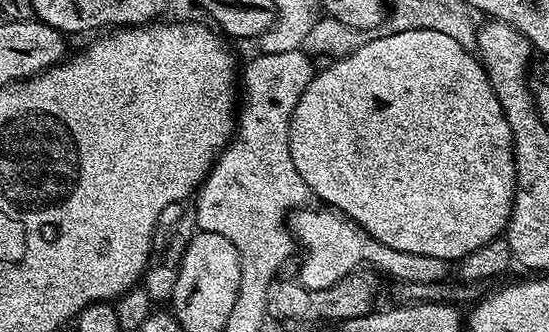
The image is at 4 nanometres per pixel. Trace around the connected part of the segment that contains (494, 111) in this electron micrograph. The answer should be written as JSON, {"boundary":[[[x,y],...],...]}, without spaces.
{"boundary":[[[405,30],[401,34],[389,34],[385,38],[377,38],[365,42],[353,54],[341,56],[330,61],[327,69],[316,71],[315,76],[309,82],[305,94],[301,94],[301,102],[297,102],[297,110],[293,110],[293,118],[289,122],[289,154],[293,154],[293,166],[297,166],[297,174],[305,178],[305,186],[309,186],[311,196],[320,196],[322,203],[328,208],[334,208],[336,212],[343,213],[353,222],[357,222],[366,230],[370,236],[377,238],[385,246],[393,250],[405,250],[409,254],[429,254],[429,258],[445,258],[449,262],[459,262],[464,256],[478,247],[485,246],[487,242],[504,235],[507,221],[511,218],[511,207],[515,204],[515,155],[513,154],[513,134],[509,130],[509,122],[505,118],[505,110],[501,110],[501,102],[497,102],[497,94],[493,94],[493,86],[489,86],[487,71],[483,69],[482,63],[472,49],[461,46],[461,42],[449,38],[446,34],[439,33],[438,30]]]}

